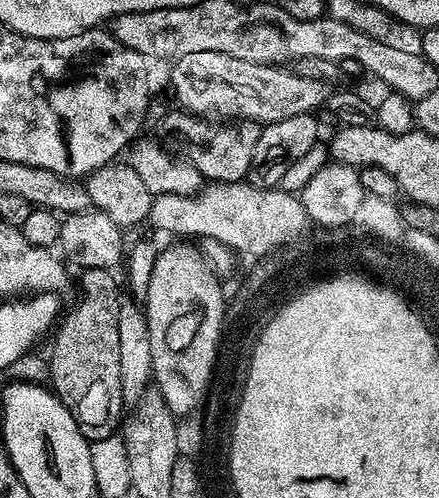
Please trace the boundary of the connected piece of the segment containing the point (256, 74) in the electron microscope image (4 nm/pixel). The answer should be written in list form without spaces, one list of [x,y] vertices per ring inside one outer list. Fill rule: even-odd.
[[[196,51],[192,55],[179,57],[169,69],[170,89],[174,92],[173,104],[196,117],[207,119],[237,119],[255,121],[259,126],[271,125],[280,119],[292,119],[292,115],[321,110],[332,92],[329,84],[314,78],[304,78],[289,68],[247,63],[244,59],[236,59],[236,55],[224,55],[224,51]]]

